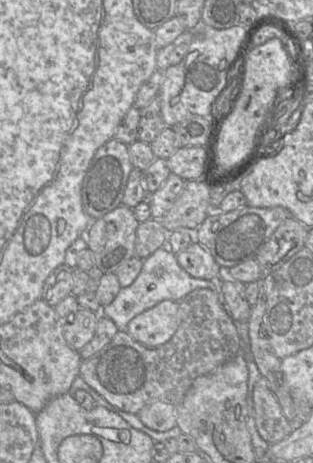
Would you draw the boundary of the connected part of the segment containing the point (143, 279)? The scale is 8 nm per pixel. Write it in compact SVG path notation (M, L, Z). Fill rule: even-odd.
M161 247L143 260L142 269L135 281L127 287L122 287L112 303L102 307L100 314L113 320L118 330L125 330L128 323L138 314L164 300L179 302L186 295L200 288L207 288L216 292L220 302L225 305L221 279L203 280L190 276L179 265L176 254L168 247Z

